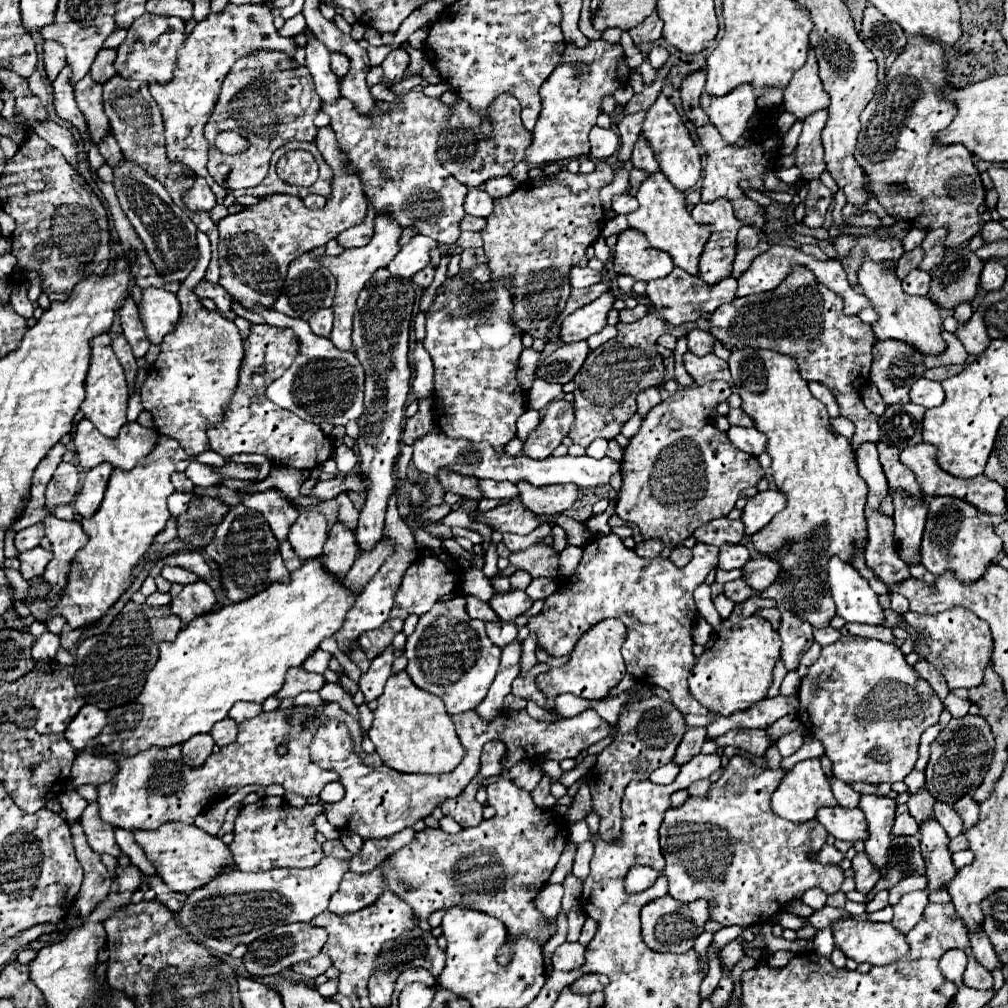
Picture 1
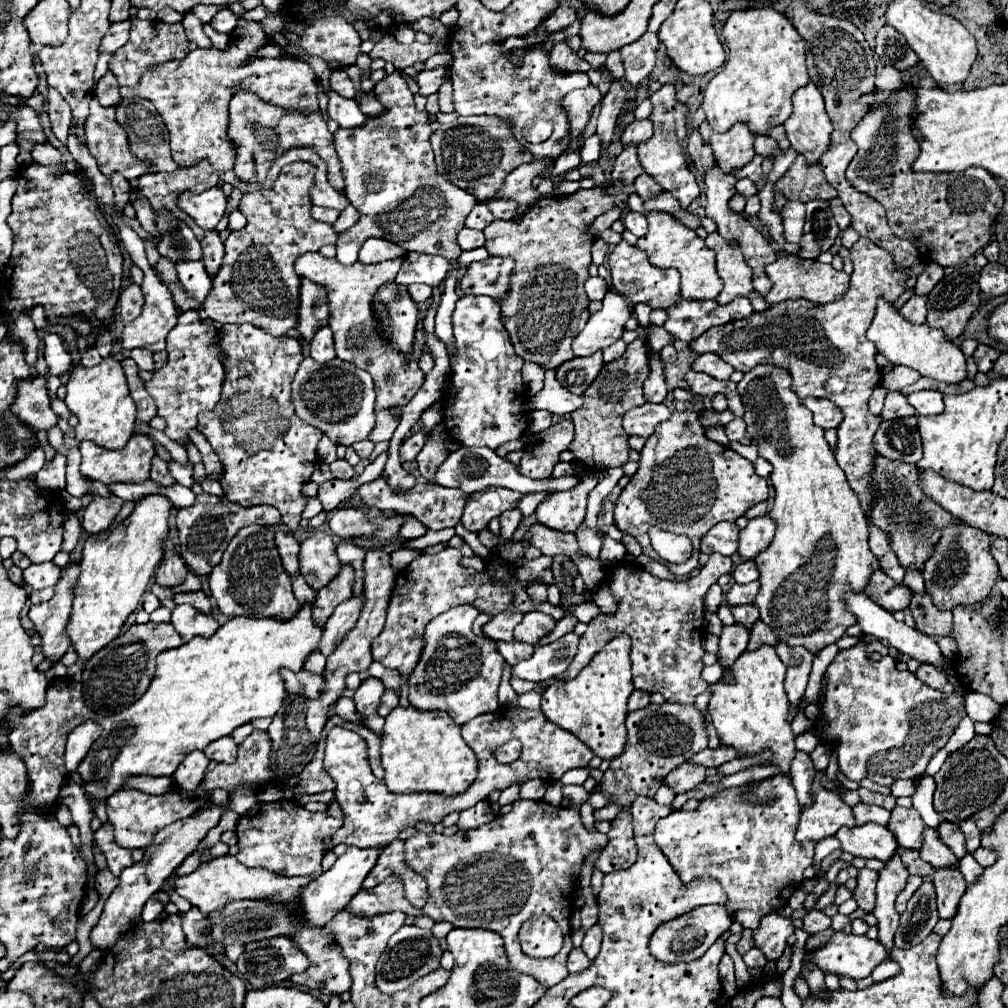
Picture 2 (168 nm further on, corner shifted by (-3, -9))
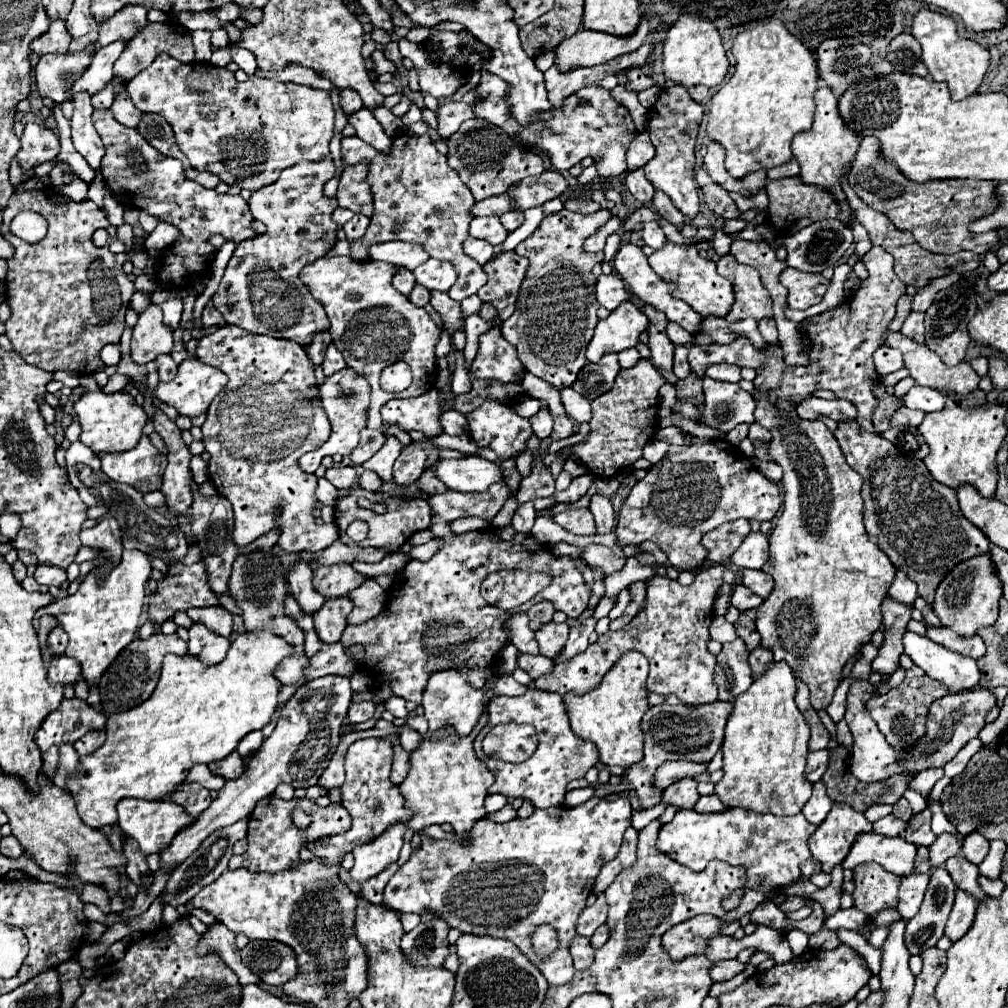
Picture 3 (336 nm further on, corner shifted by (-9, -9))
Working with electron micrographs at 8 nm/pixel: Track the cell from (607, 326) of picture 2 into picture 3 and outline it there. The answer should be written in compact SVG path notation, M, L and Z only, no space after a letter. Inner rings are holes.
M623 301L607 319L601 319L595 327L593 339L587 345L587 359L597 363L605 353L619 353L635 347L639 333L647 329L647 317L631 301Z

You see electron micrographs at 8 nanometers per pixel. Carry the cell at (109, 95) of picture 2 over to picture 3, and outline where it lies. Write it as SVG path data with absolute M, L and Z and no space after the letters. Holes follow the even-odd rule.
M121 89L117 93L117 97L115 97L113 105L111 105L111 111L113 111L113 117L119 123L127 125L127 127L137 127L137 123L141 119L141 111L131 103L131 99L129 99L129 95L127 95L125 89Z

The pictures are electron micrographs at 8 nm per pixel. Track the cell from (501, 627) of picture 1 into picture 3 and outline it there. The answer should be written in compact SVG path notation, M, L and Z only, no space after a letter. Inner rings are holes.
M519 653L517 657L517 665L527 671L533 679L549 673L553 669L553 661L543 657L543 655L531 655L531 653Z

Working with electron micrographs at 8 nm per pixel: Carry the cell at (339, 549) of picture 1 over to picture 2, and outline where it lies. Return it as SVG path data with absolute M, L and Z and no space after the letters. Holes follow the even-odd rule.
M343 565L339 575L323 589L317 591L317 599L313 603L313 619L315 623L319 623L321 627L327 623L327 619L331 617L331 611L335 611L335 607L339 603L343 603L343 599L351 597L353 589L353 569L349 565Z

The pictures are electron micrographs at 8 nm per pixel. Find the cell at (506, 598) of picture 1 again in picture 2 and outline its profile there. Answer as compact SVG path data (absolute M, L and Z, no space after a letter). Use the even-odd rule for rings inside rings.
M529 611L525 613L523 621L515 627L515 639L529 645L537 645L543 637L547 637L555 629L555 623L557 621L547 613Z

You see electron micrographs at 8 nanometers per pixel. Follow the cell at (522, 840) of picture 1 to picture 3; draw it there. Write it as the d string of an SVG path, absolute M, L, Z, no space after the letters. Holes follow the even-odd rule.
M591 797L583 805L577 807L549 807L535 809L527 819L511 819L507 823L495 823L489 819L481 819L473 825L467 839L433 839L421 835L421 845L413 849L409 861L399 867L399 871L389 879L383 905L397 913L435 913L445 919L449 927L459 929L461 933L473 935L489 935L513 941L531 963L535 963L549 985L565 985L573 979L575 967L569 955L569 945L577 935L575 923L585 909L585 899L593 891L595 877L601 867L611 861L621 845L625 829L631 825L631 803L627 797L617 801L603 801L599 797ZM549 923L563 937L563 945L550 959L539 959L531 949L531 933L535 925Z

